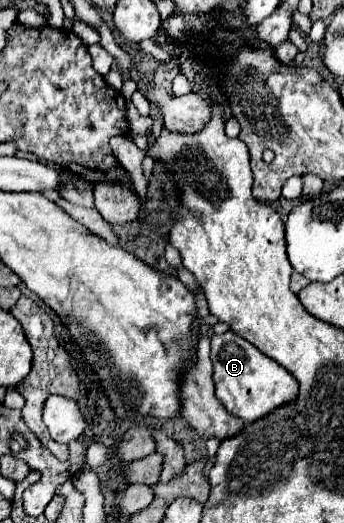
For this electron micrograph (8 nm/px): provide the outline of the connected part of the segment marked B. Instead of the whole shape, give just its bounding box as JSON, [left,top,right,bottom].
[211,331,297,423]

